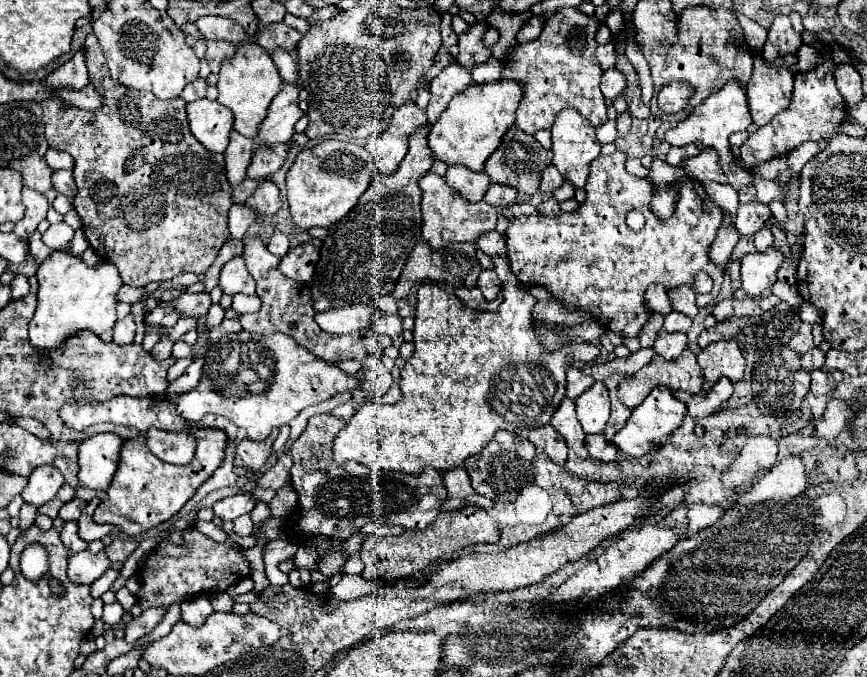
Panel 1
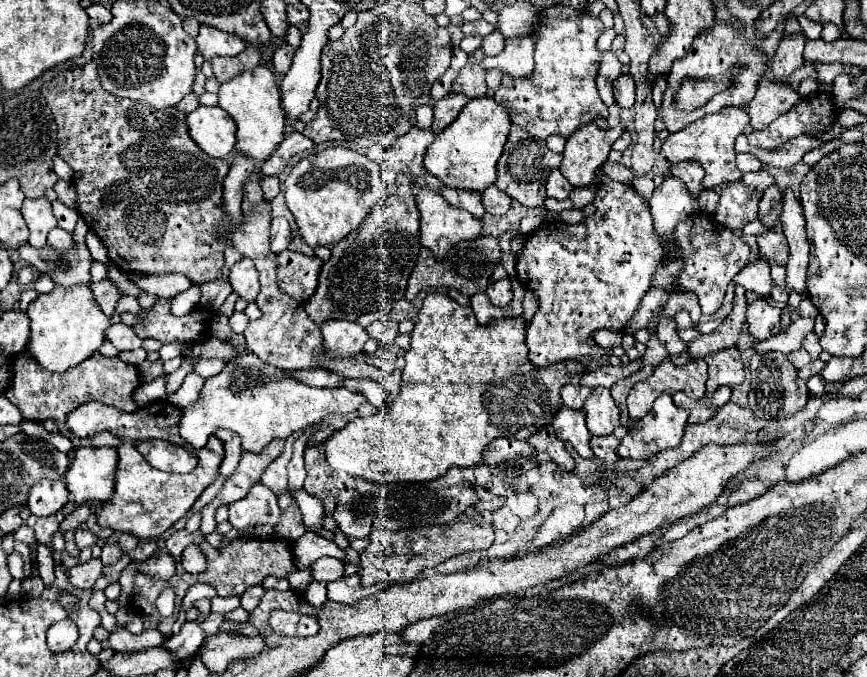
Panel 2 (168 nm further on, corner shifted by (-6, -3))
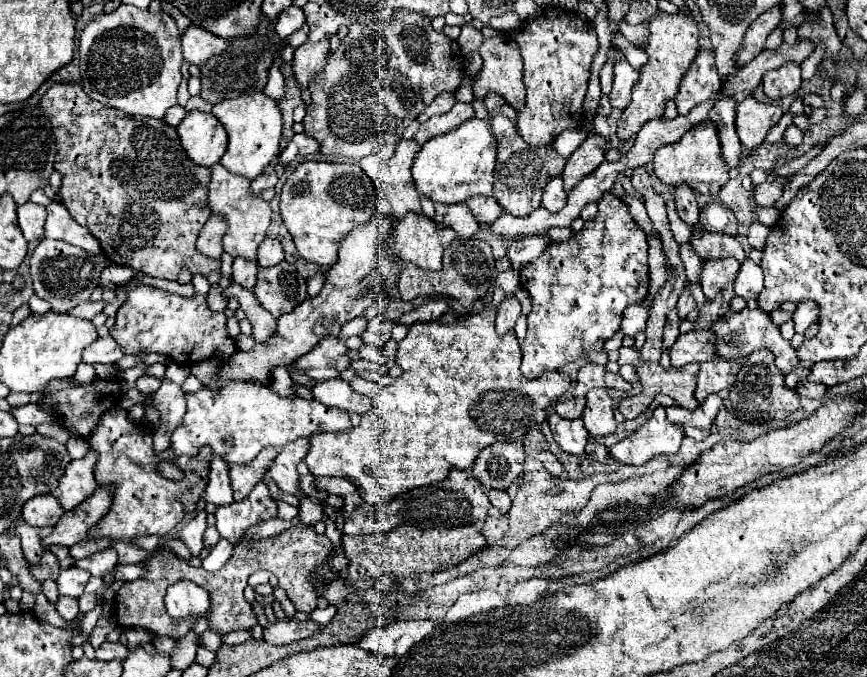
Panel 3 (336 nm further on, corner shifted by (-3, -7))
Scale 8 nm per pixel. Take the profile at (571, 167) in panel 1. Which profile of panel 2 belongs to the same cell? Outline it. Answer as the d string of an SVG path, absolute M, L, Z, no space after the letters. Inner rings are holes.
M586 123L576 131L576 135L568 137L564 161L560 165L560 171L568 179L568 183L574 187L588 187L602 163L608 159L612 143L622 133L622 125L610 131L602 131L594 123Z

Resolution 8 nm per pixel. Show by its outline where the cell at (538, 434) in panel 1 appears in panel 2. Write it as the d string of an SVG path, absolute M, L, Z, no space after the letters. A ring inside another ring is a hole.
M552 425L542 427L536 435L532 435L532 439L528 439L528 443L536 449L536 451L544 451L550 455L550 459L564 471L572 471L574 469L574 459L572 455L564 449L564 443L554 435Z

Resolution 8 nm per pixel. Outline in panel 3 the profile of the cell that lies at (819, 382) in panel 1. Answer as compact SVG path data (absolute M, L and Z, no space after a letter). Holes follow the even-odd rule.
M805 379L798 384L796 391L800 396L821 399L825 395L827 387L823 384L812 383Z

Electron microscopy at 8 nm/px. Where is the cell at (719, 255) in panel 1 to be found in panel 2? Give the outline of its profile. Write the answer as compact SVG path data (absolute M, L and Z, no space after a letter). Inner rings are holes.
M728 183L720 195L714 217L720 225L726 225L732 231L740 231L744 223L758 217L758 203L762 191L742 189L742 183Z

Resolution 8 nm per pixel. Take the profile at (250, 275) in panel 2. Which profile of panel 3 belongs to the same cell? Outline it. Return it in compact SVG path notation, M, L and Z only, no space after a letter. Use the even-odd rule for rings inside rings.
M235 259L233 281L245 289L253 289L257 283L257 263L247 263L245 259Z

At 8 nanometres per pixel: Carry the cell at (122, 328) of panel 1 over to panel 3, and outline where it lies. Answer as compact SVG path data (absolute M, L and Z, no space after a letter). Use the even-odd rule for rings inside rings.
M107 335L107 337L99 337L85 349L83 361L85 363L117 363L123 355L125 351L121 349L121 345L111 335Z

